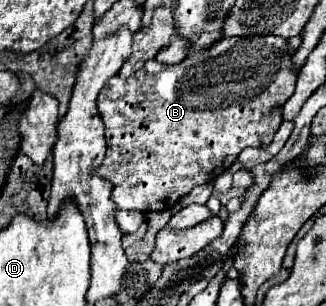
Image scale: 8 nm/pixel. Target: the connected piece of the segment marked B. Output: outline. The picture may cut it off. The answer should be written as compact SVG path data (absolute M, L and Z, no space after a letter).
M257 35L257 37L229 37L229 39L221 39L215 45L195 51L191 55L187 55L179 65L165 65L159 63L157 59L149 59L145 61L145 65L133 73L127 79L121 77L113 77L105 83L105 87L99 93L97 99L97 107L99 107L99 115L105 123L105 139L107 139L107 151L105 151L105 159L103 163L95 169L95 173L101 179L107 179L113 185L111 191L111 199L119 209L135 209L135 211L161 211L161 209L171 209L177 199L181 199L183 195L187 195L195 185L203 185L203 183L211 183L221 171L229 169L235 159L237 153L245 147L265 147L273 141L275 131L279 129L281 121L283 121L283 105L285 101L293 95L295 91L295 83L297 83L297 71L293 67L291 61L291 51L289 51L289 43L285 37L277 37L277 35Z

